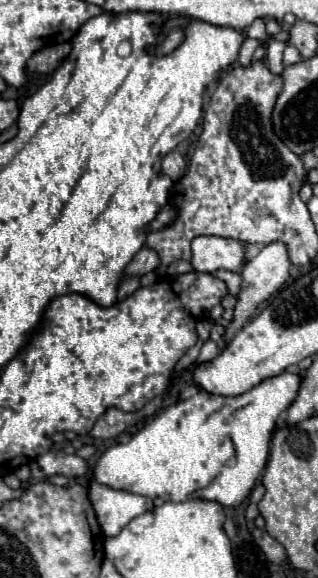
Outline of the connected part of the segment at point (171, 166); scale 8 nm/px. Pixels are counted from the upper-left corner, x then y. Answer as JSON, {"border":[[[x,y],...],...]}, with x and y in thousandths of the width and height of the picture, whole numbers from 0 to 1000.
{"border":[[[535,261],[516,275],[509,275],[509,299],[528,303],[541,313],[560,313],[579,306],[585,296],[585,279],[572,275],[572,268],[560,261]]]}

